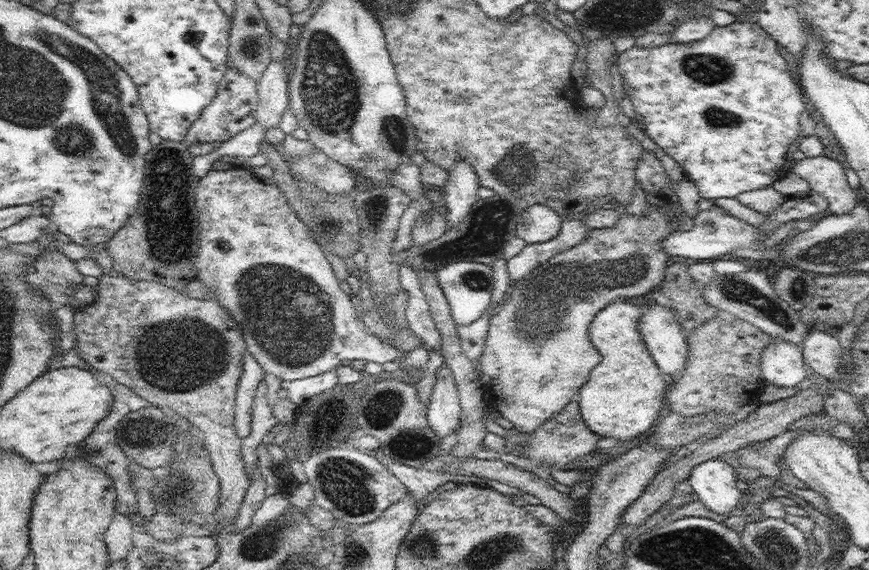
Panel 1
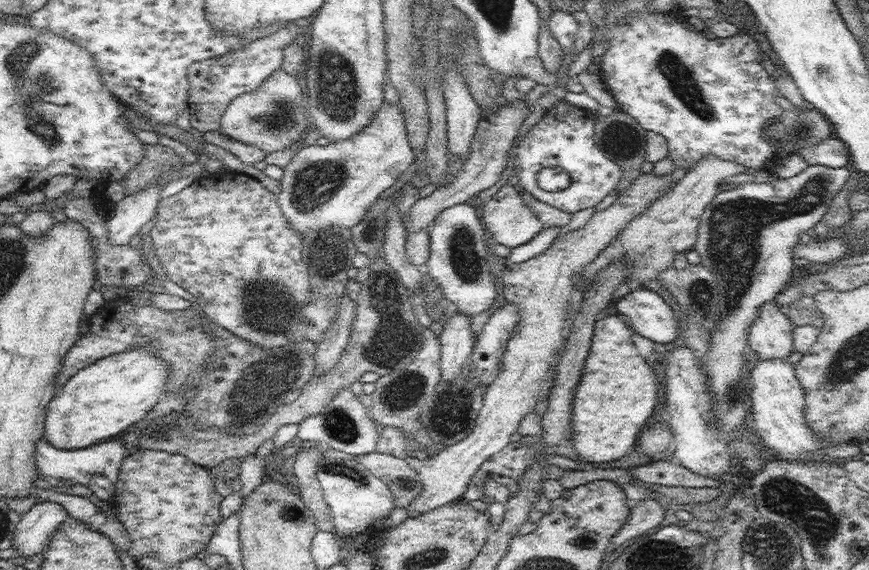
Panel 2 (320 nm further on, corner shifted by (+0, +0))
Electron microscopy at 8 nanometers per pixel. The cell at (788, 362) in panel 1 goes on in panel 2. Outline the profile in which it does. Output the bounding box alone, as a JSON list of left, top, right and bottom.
[748,301,793,359]

